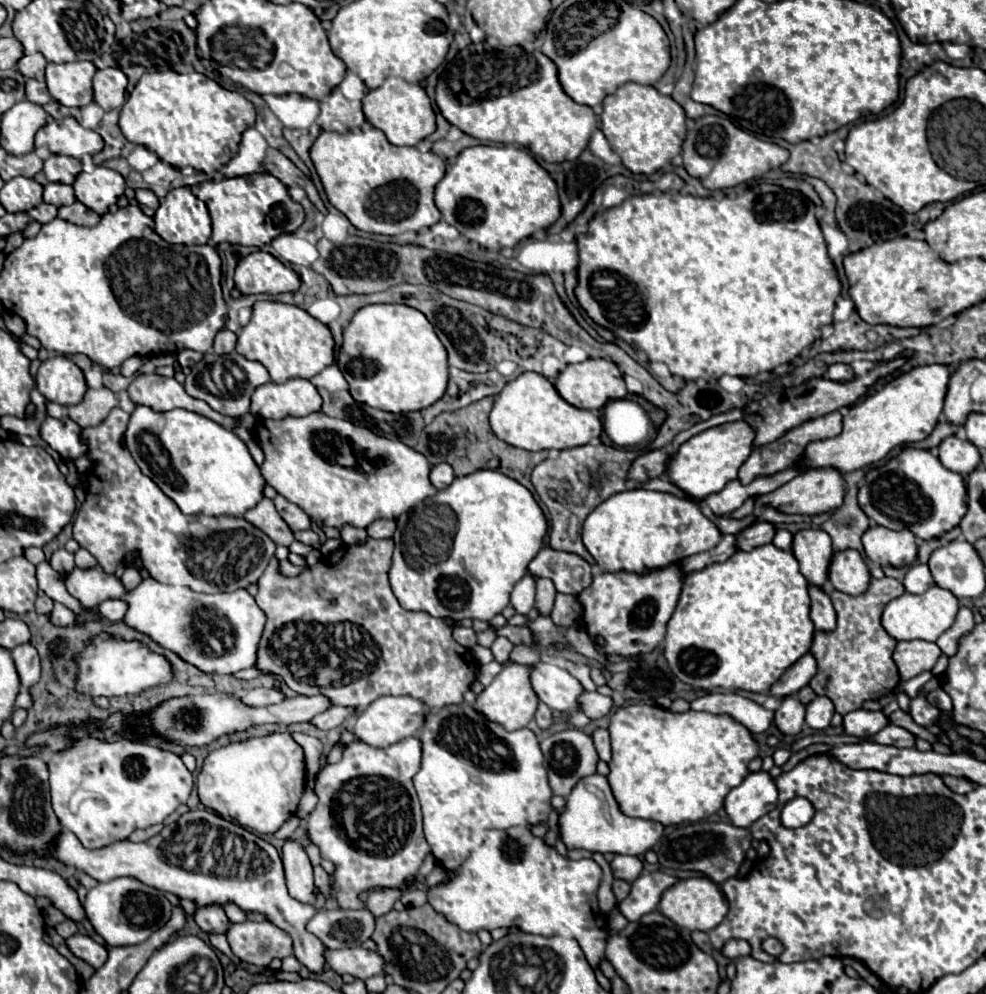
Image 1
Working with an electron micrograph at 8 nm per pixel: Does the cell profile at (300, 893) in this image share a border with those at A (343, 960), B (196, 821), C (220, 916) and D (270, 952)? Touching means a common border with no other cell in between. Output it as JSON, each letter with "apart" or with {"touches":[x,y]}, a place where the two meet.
{"A":"apart","B":{"touches":[286,885]},"C":"apart","D":"apart"}

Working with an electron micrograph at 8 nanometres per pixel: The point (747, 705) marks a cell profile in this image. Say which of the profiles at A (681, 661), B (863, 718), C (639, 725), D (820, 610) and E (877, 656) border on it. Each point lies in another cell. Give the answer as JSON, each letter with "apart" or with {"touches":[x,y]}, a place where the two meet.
{"A":{"touches":[721,691]},"B":"apart","C":{"touches":[724,714]},"D":"apart","E":"apart"}

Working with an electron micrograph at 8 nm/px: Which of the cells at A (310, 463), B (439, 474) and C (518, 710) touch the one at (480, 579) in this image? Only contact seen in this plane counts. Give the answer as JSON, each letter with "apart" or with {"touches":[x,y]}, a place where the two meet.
{"A":{"touches":[417,506]},"B":{"touches":[448,485]},"C":"apart"}

